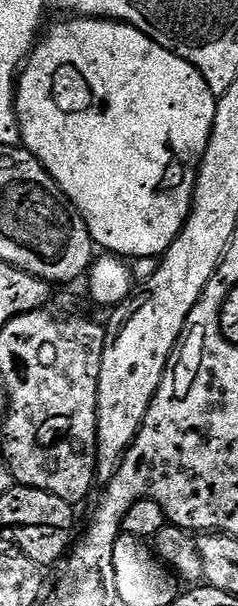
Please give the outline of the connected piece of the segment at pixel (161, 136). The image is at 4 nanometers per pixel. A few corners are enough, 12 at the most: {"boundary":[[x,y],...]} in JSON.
{"boundary":[[60,18],[23,147],[103,251],[163,257],[217,97],[132,25]]}

